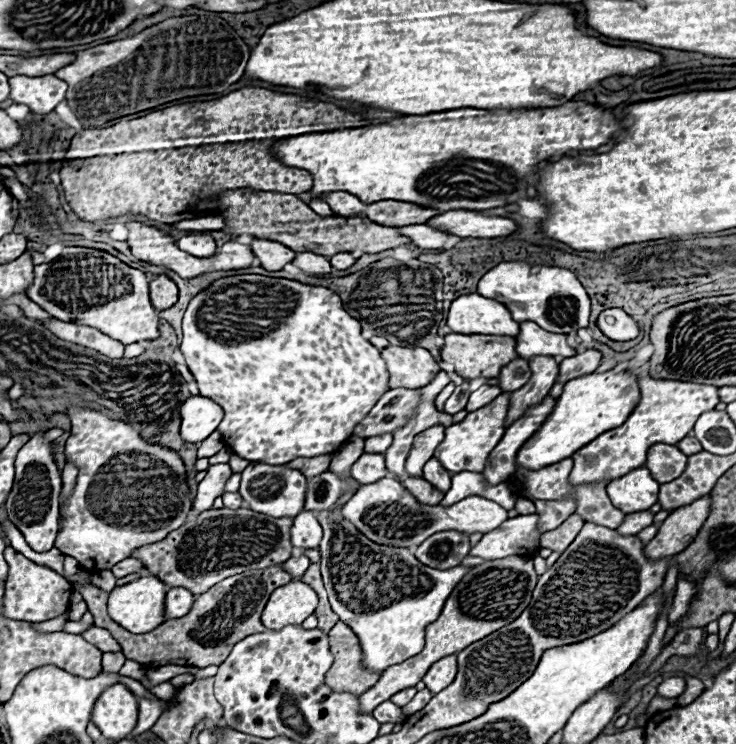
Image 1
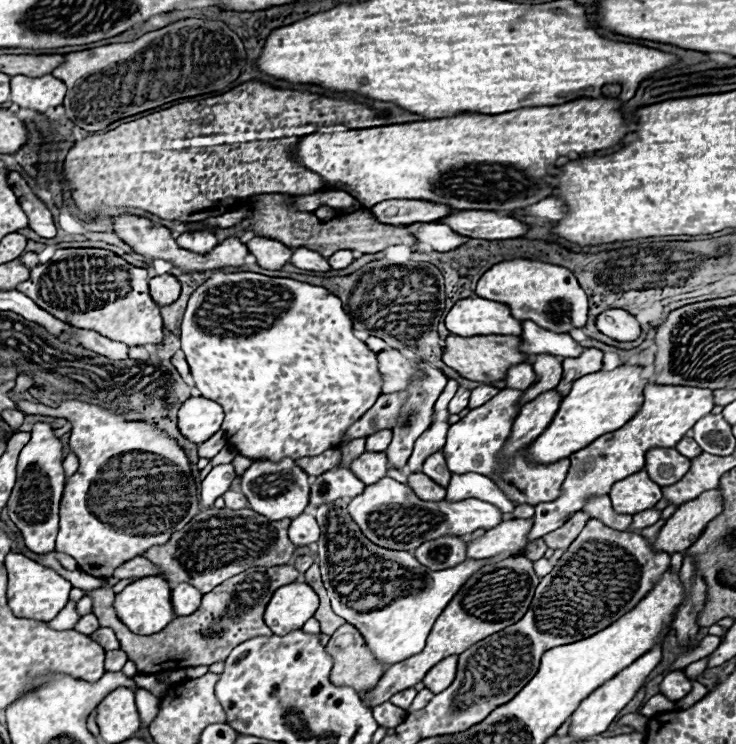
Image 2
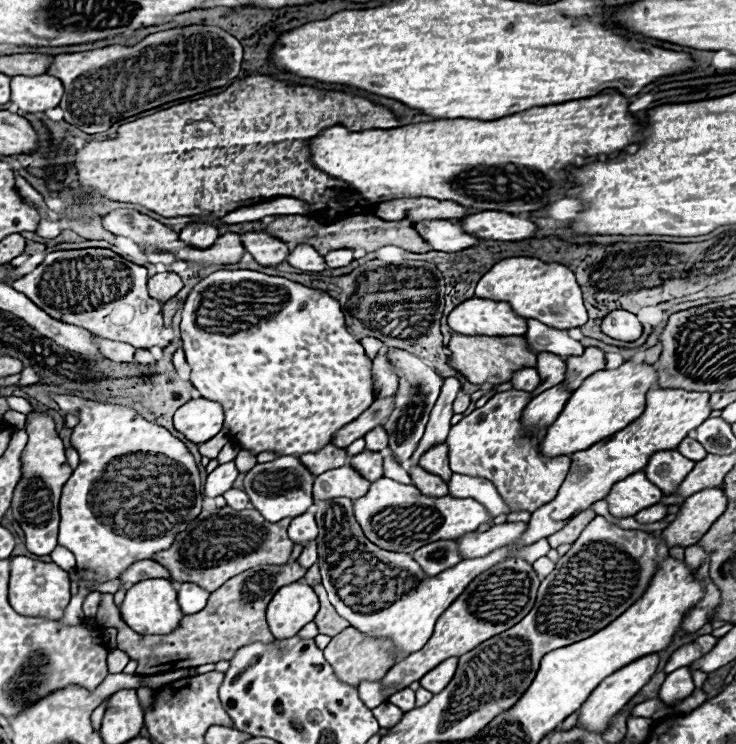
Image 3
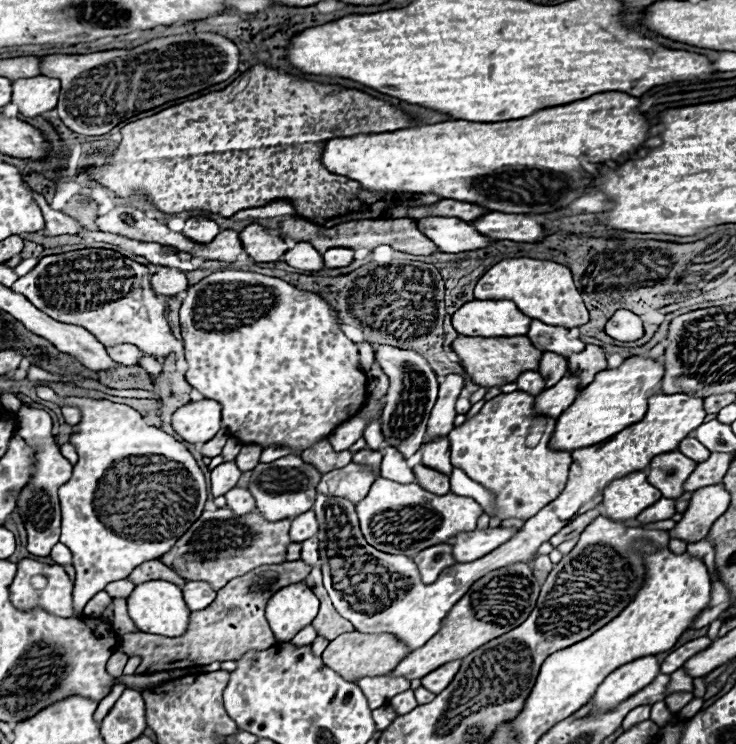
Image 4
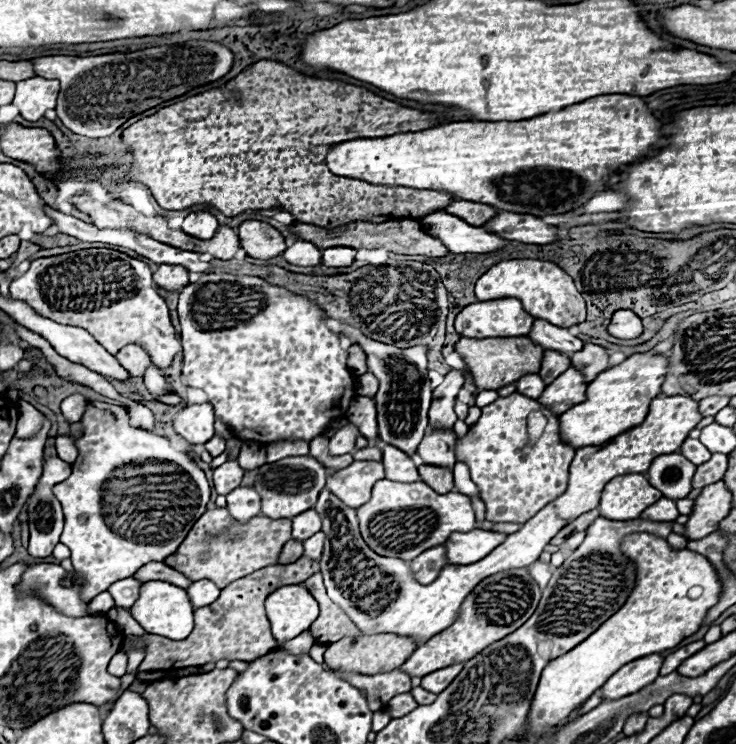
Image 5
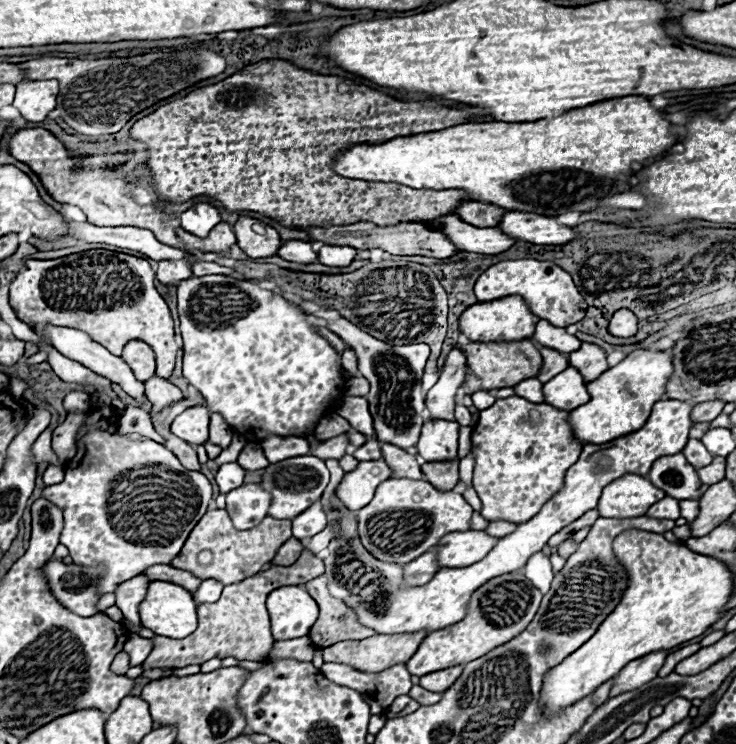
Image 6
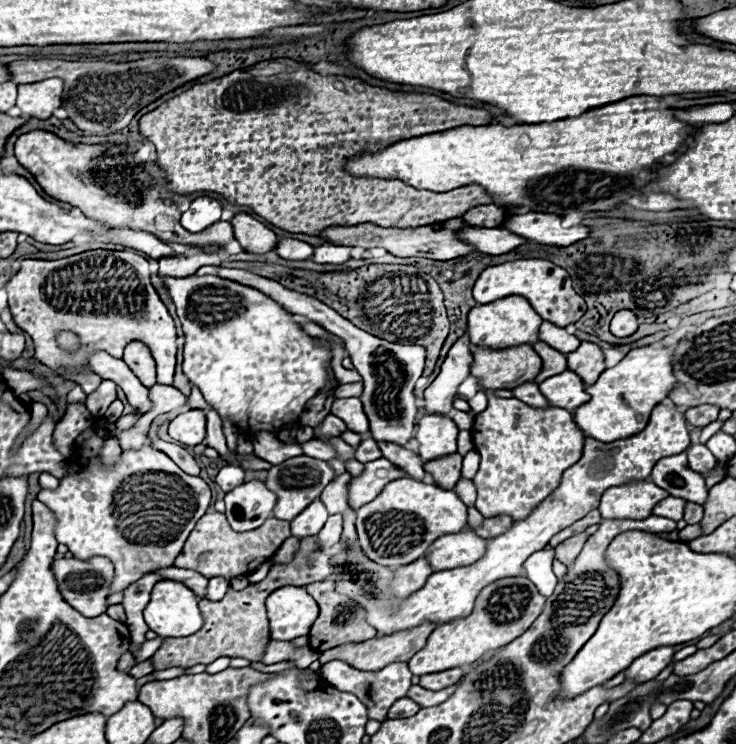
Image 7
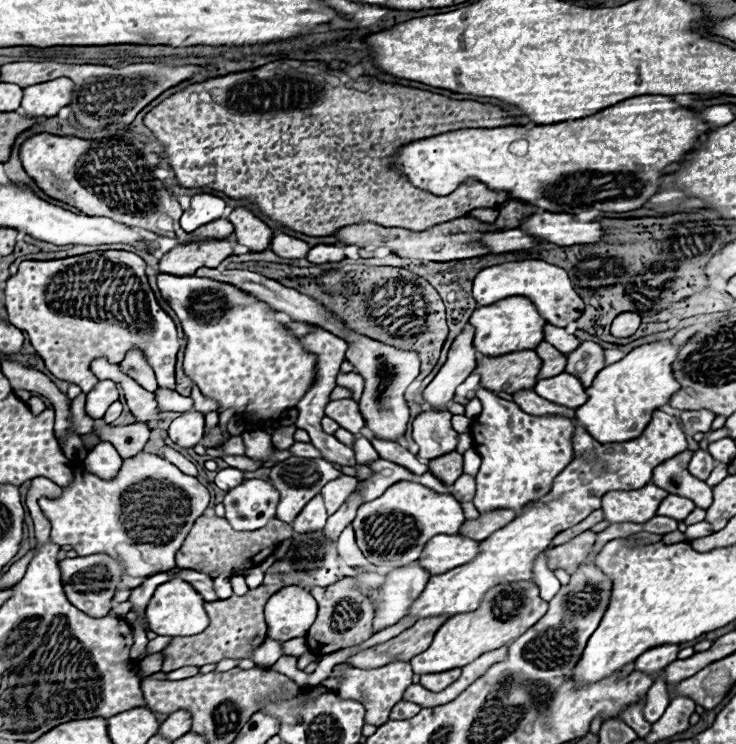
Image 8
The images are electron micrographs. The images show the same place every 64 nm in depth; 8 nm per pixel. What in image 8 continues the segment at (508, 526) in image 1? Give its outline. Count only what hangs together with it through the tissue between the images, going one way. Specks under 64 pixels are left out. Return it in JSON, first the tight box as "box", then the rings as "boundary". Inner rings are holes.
{"box":[418,534,478,574],"boundary":[[[438,534],[432,542],[426,544],[418,562],[430,572],[440,574],[460,564],[468,564],[478,554],[478,540],[472,540],[462,534]]]}

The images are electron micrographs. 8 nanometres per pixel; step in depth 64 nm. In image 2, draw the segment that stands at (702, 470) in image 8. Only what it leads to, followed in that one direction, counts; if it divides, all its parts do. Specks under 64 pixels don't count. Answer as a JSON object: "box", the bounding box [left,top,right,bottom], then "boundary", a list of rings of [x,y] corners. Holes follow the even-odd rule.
{"box":[676,436,702,458],"boundary":[[[684,436],[684,438],[676,444],[676,450],[678,450],[682,456],[686,456],[686,458],[700,456],[700,452],[702,452],[702,448],[700,448],[692,438],[688,438],[688,436]]]}

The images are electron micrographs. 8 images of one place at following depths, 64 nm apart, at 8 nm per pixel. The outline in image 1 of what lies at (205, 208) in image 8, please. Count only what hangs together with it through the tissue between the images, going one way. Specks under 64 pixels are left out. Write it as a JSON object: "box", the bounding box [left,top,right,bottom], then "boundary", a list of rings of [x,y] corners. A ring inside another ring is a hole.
{"box":[178,236,216,258],"boundary":[[[184,236],[178,240],[178,246],[198,258],[210,258],[216,254],[216,242],[212,236]]]}

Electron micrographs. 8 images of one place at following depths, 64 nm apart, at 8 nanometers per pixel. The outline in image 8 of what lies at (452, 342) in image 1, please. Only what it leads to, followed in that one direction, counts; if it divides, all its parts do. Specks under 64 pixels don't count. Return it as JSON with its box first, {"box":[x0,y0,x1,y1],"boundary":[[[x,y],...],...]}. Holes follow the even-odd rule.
{"box":[474,350,542,394],"boundary":[[[520,350],[502,356],[480,356],[474,374],[482,376],[482,388],[512,394],[520,388],[534,388],[540,366],[542,360],[534,350]]]}

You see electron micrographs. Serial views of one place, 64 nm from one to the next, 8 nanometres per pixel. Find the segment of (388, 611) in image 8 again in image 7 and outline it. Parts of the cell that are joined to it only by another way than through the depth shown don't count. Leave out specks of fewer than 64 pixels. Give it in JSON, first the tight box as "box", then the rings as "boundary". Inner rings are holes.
{"box":[392,556,434,596],"boundary":[[[424,556],[406,566],[400,566],[396,570],[396,576],[392,582],[392,592],[396,596],[410,596],[414,592],[414,588],[422,588],[426,584],[426,580],[432,572],[434,570]]]}

